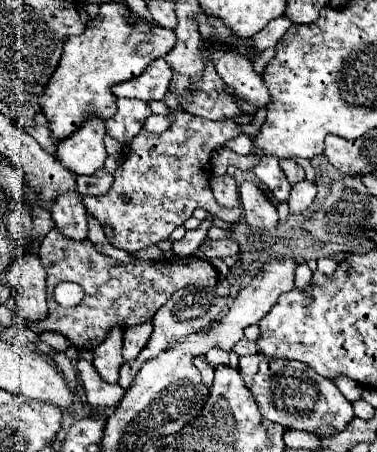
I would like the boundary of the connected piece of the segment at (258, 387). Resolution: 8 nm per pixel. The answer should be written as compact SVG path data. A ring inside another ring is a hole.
M261 354L239 358L239 368L245 386L251 390L259 404L259 412L285 428L297 428L315 432L319 426L331 426L331 430L345 430L353 420L351 402L339 392L333 382L319 378L315 370L301 366L301 362L267 362Z

